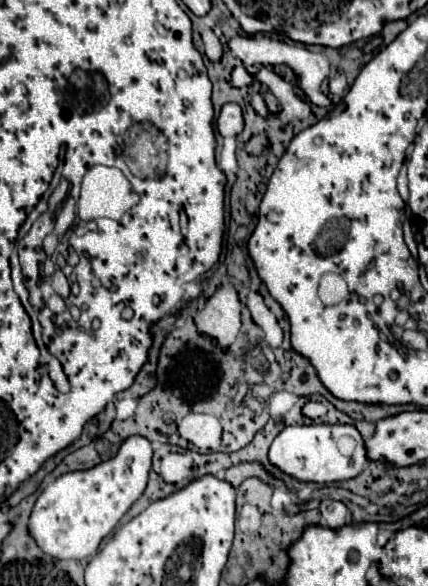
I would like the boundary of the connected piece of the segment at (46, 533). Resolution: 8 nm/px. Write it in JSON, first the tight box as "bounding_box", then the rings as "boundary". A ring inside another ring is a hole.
{"bounding_box":[29,436,153,560],"boundary":[[[129,436],[121,442],[119,452],[89,470],[75,470],[55,478],[39,494],[29,516],[29,536],[37,546],[59,560],[93,556],[101,540],[113,532],[121,516],[141,496],[148,483],[153,449],[145,436]]]}

